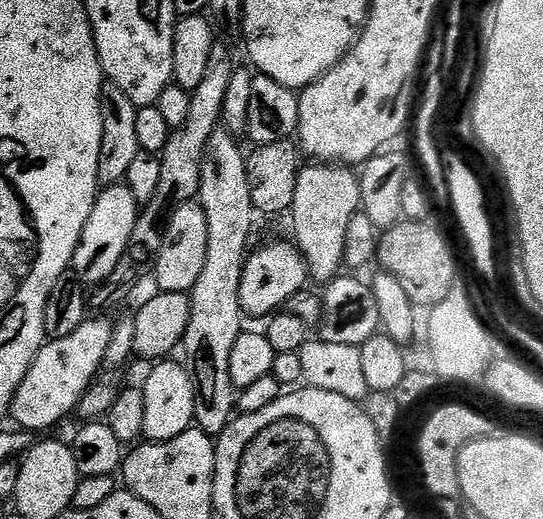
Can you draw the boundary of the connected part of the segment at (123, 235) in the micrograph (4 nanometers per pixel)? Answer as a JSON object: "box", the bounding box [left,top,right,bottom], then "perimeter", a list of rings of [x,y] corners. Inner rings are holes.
{"box":[72,183,140,287],"perimeter":[[[124,183],[107,185],[99,192],[96,203],[92,207],[92,215],[88,215],[88,223],[84,223],[84,231],[80,235],[80,243],[76,247],[72,272],[87,287],[97,287],[109,279],[112,271],[116,271],[116,263],[120,263],[120,255],[130,246],[132,231],[138,222],[140,203],[136,195]]]}

